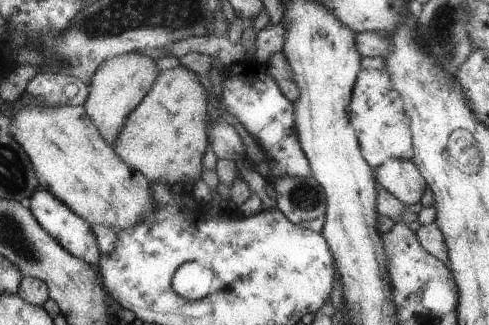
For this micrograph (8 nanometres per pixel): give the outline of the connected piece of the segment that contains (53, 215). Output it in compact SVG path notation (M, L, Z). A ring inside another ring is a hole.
M36 188L29 197L29 210L36 221L52 236L70 255L96 266L101 261L101 253L96 236L91 225L77 213L74 213L66 204L63 204L54 194L44 188Z

